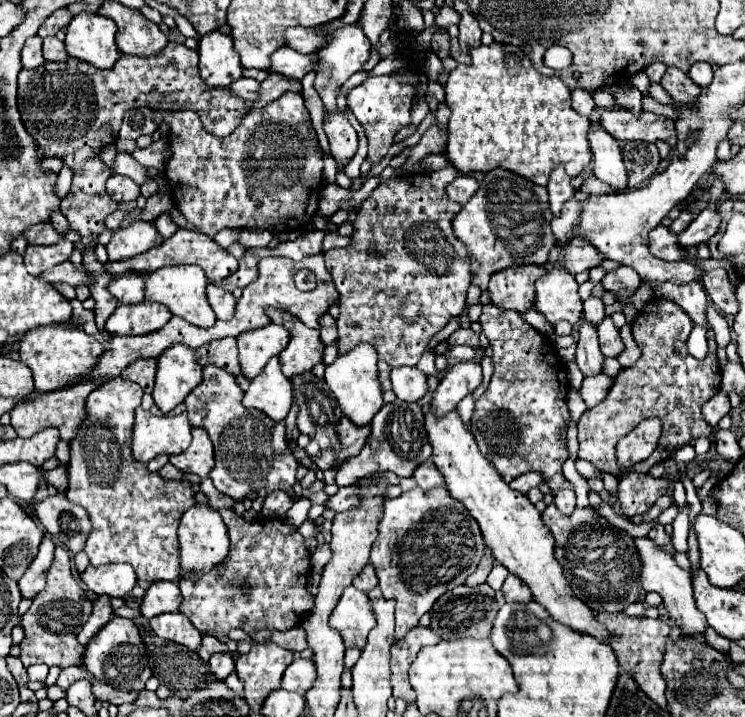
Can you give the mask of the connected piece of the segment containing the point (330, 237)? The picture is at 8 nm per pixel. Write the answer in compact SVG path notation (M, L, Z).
M336 231L327 232L323 240L322 251L328 251L332 247L350 247L352 243L354 243L352 237L342 237Z

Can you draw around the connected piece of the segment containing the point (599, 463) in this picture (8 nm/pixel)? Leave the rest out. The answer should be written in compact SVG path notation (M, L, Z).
M654 297L650 299L638 313L632 323L632 335L642 355L632 367L624 367L614 377L612 387L606 393L606 399L596 407L586 409L578 421L578 441L580 441L580 459L594 463L600 471L612 473L618 477L620 469L616 463L614 447L618 439L622 439L630 429L634 429L646 417L662 419L662 437L656 451L640 461L632 471L648 473L648 469L668 457L672 453L690 443L696 437L710 437L714 427L702 419L702 405L720 389L720 363L716 357L716 339L714 333L708 333L710 353L704 361L696 361L688 349L686 339L694 327L694 321L678 307L674 301Z

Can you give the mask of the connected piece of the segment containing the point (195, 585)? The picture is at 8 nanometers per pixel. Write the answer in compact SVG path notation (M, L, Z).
M232 519L232 549L228 557L212 571L202 575L190 571L190 575L180 579L180 593L188 593L188 600L183 600L179 611L188 616L202 635L228 635L232 629L246 633L262 629L286 631L296 627L314 605L314 597L306 589L308 571L310 551L294 525L282 519L254 523Z

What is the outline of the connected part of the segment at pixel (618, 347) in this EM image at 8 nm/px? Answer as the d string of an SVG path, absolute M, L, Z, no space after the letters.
M606 317L600 325L598 325L598 337L600 337L600 349L606 357L616 357L620 355L620 351L624 349L624 343L620 339L620 333L616 329L616 325L612 323L610 317Z

